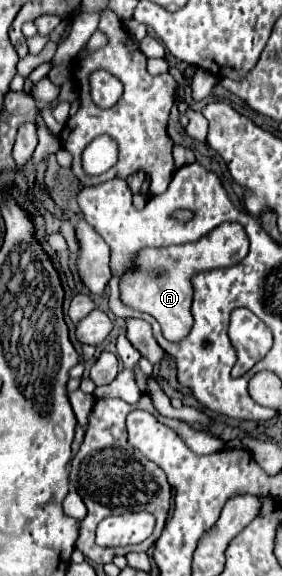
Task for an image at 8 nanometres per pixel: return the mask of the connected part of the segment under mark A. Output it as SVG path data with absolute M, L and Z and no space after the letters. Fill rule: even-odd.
M223 222L213 228L209 234L199 238L197 242L189 242L173 248L145 248L139 250L135 258L136 268L121 276L123 288L123 304L141 312L151 314L159 320L163 336L171 342L185 338L193 326L191 318L191 274L211 268L227 268L239 264L249 252L249 238L241 224ZM159 274L159 276L155 276Z

